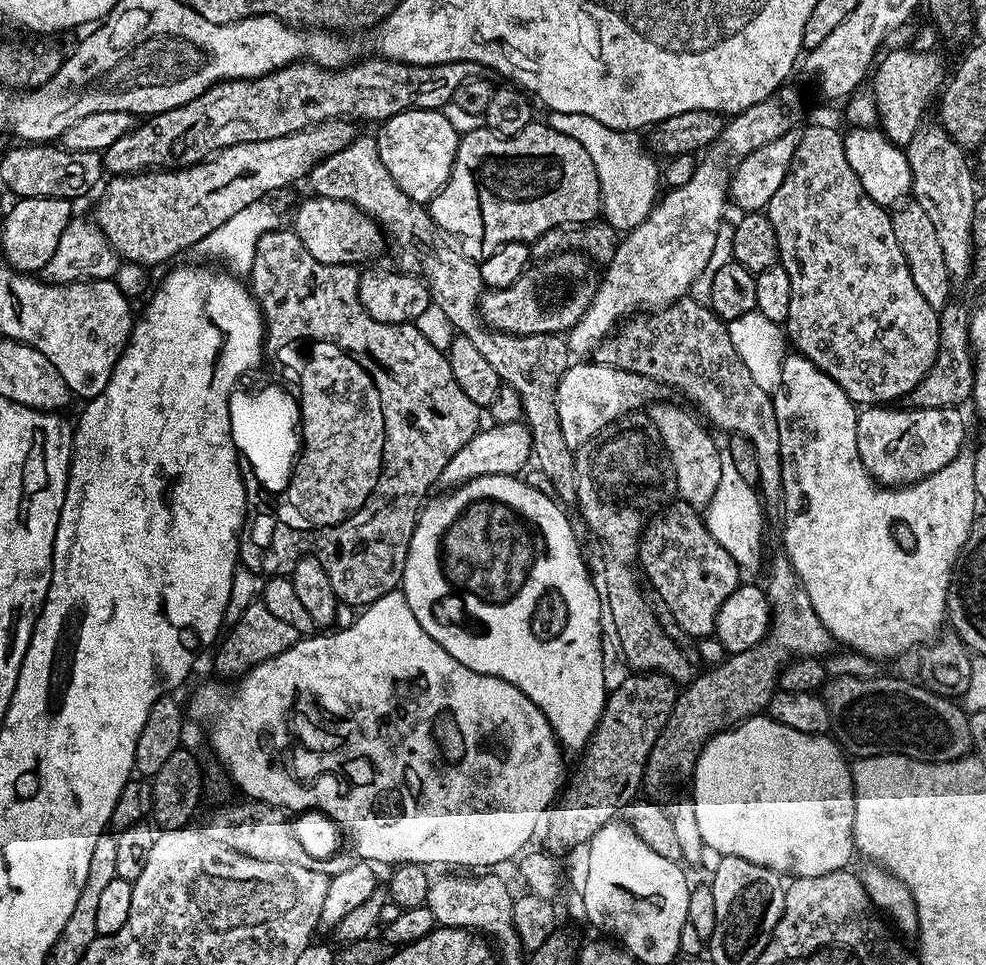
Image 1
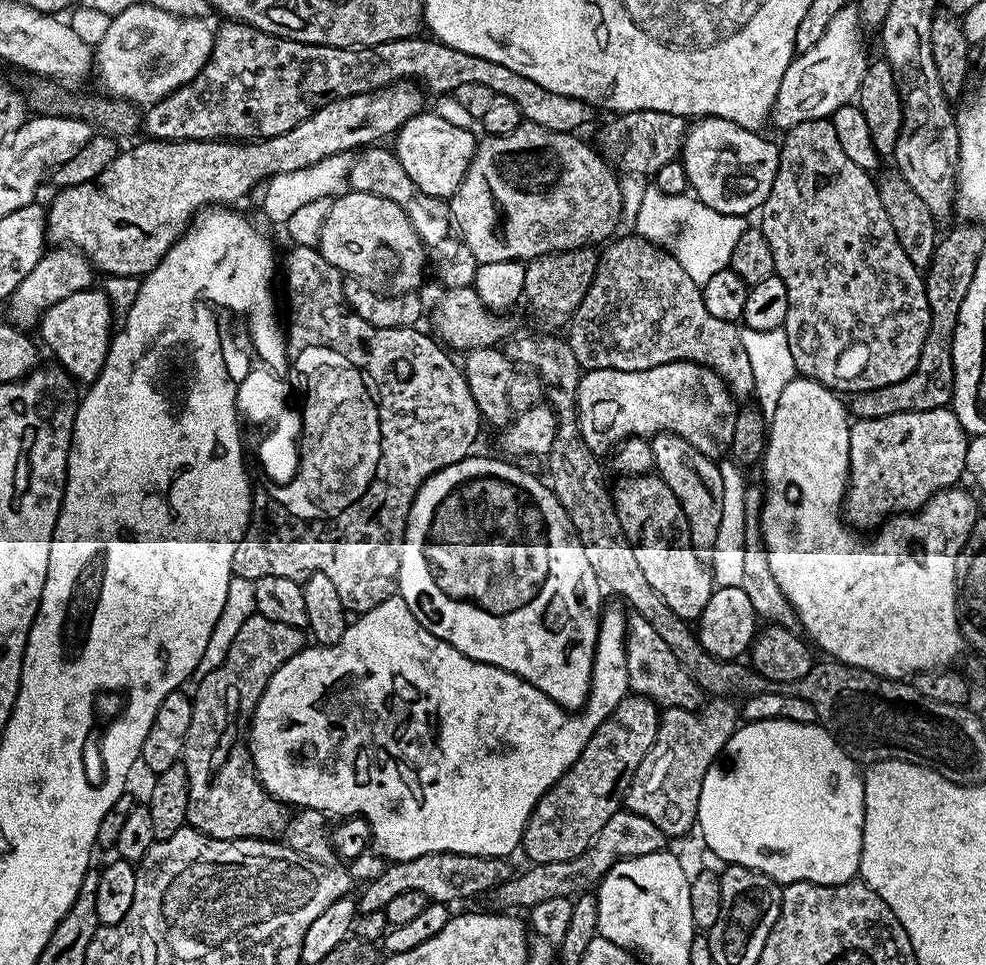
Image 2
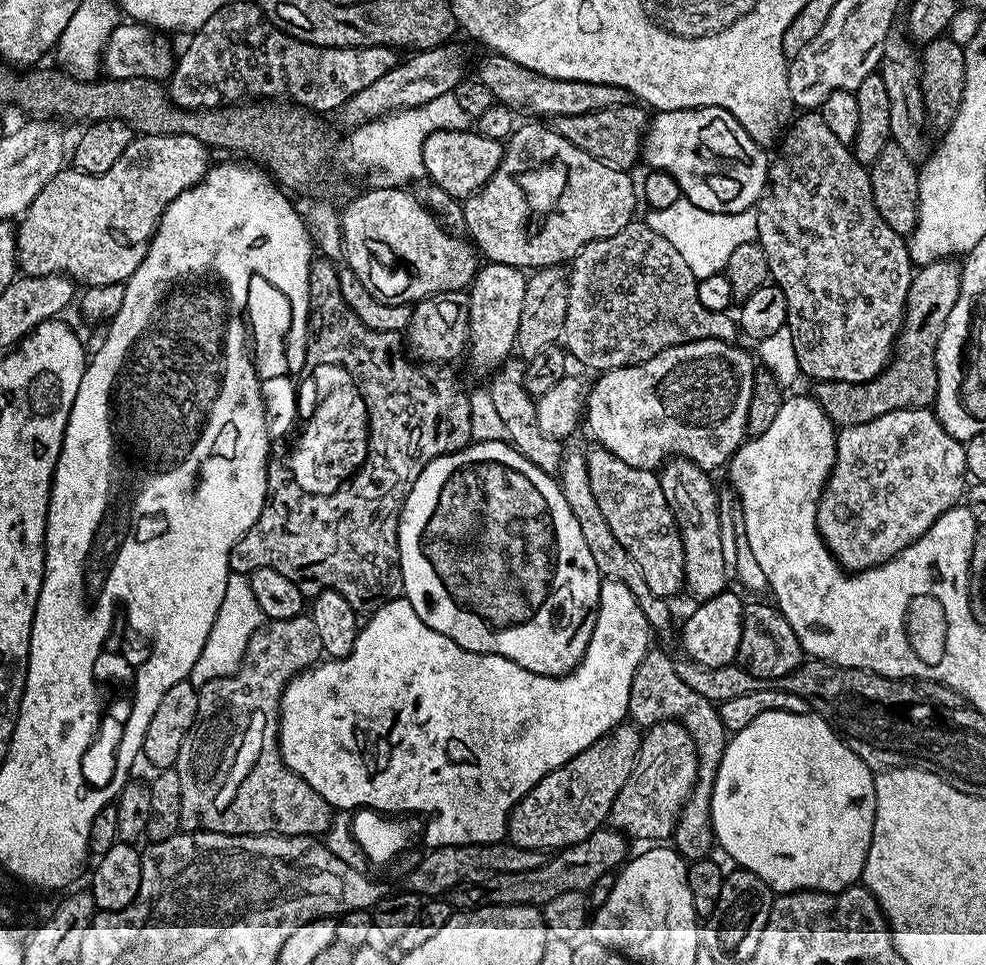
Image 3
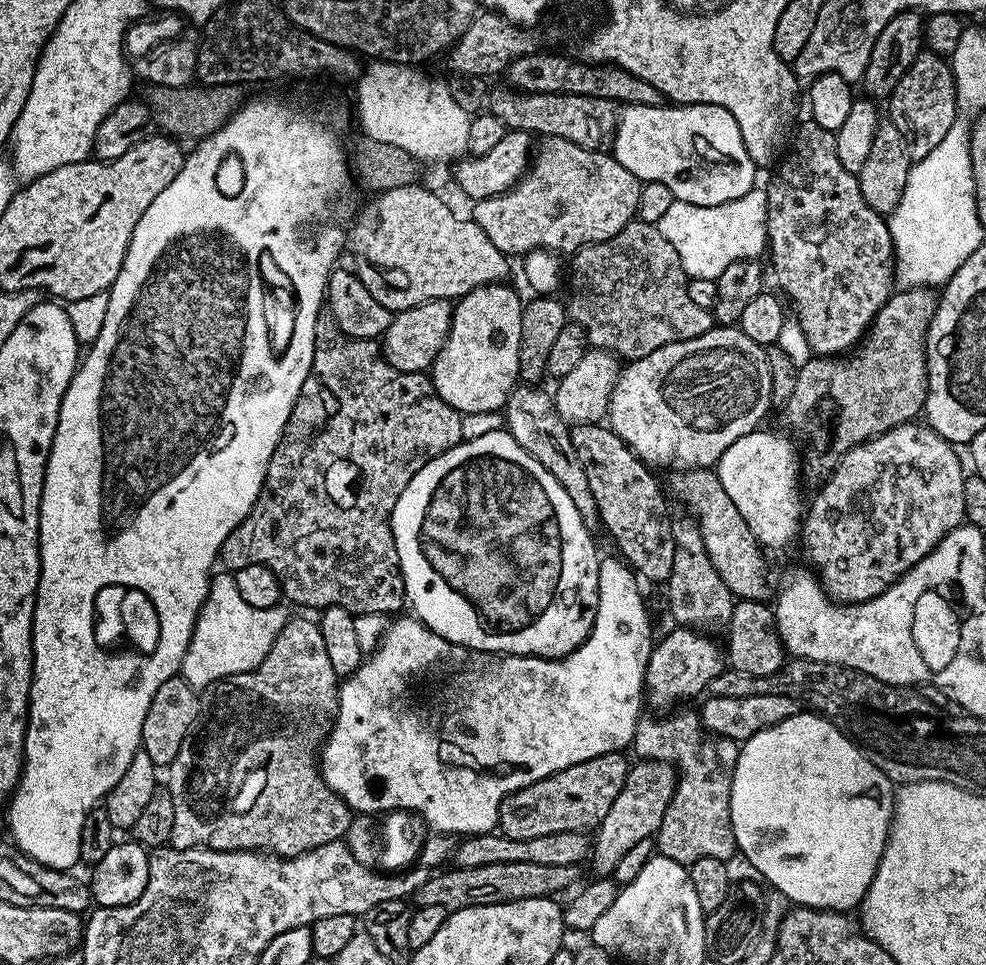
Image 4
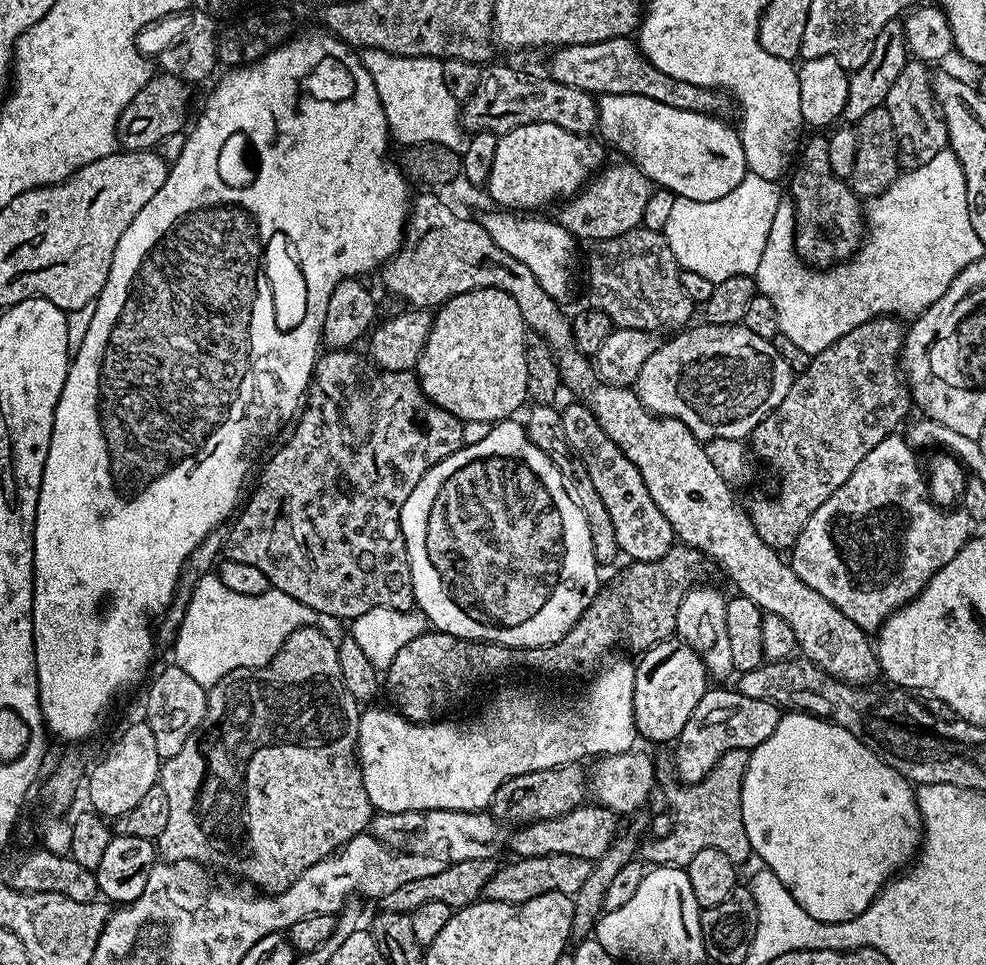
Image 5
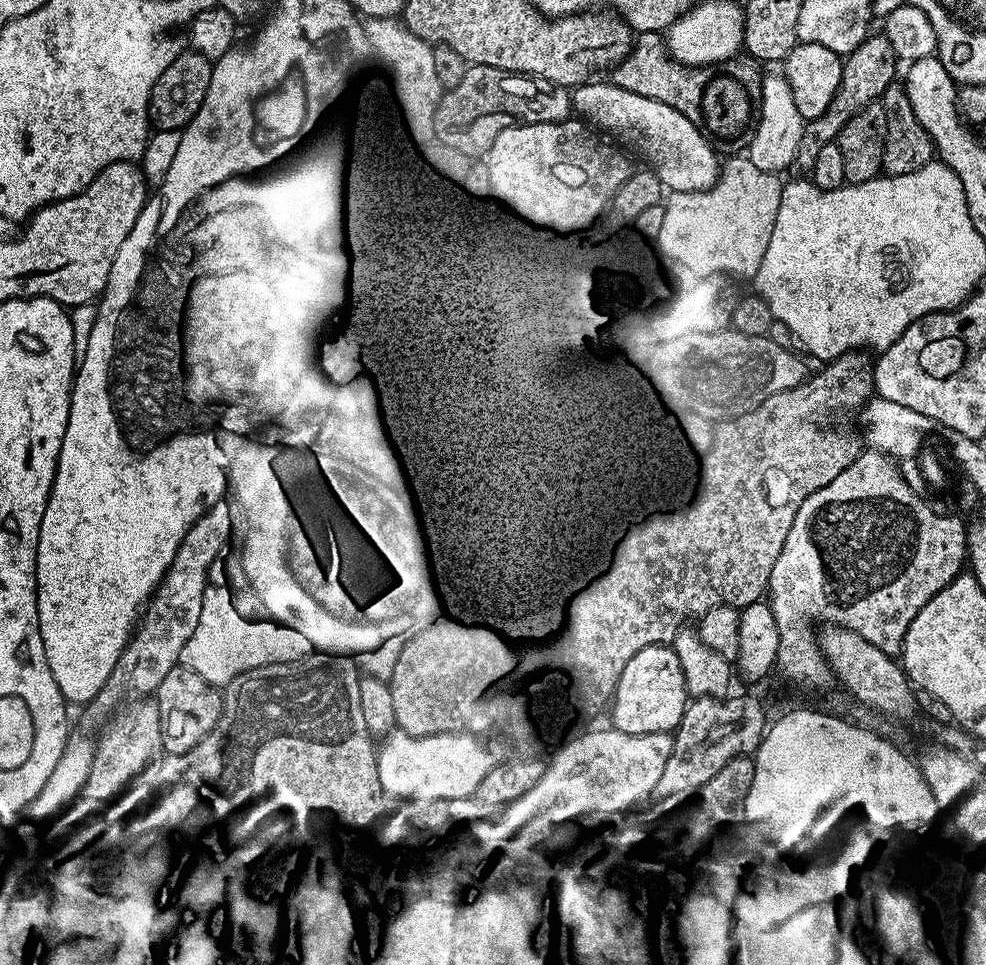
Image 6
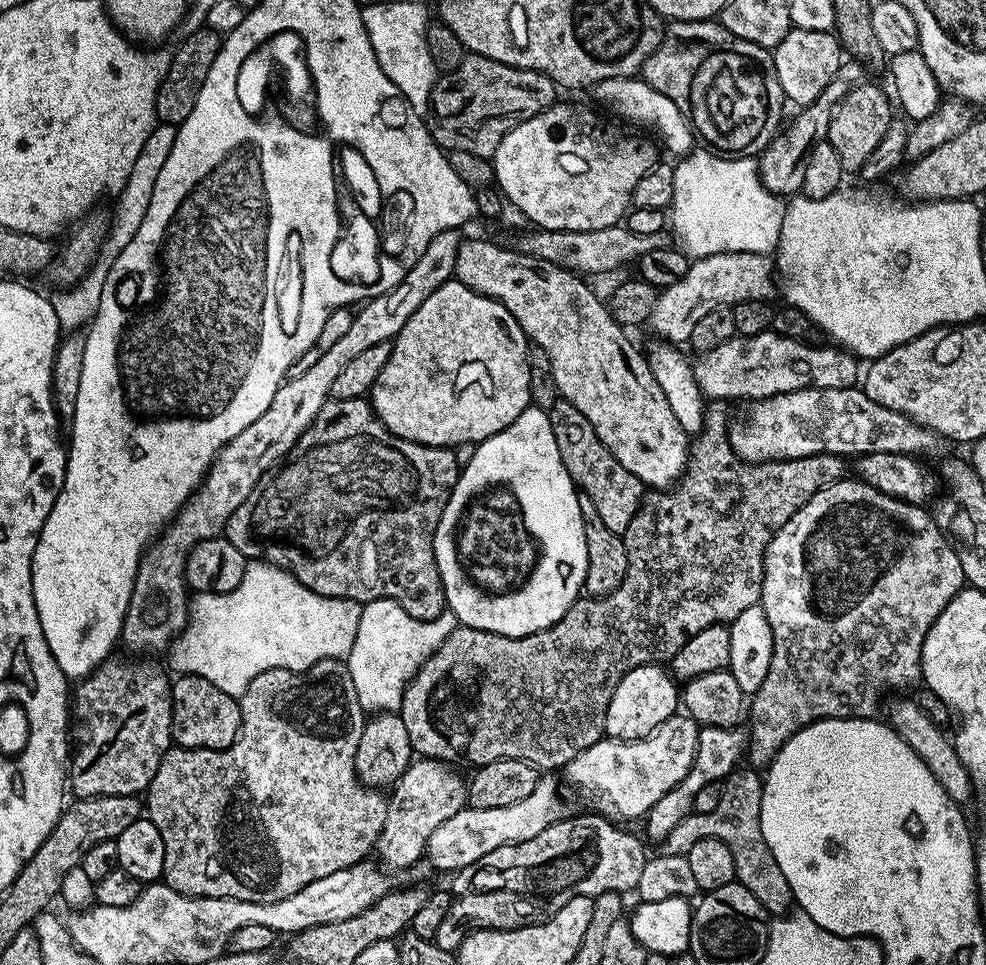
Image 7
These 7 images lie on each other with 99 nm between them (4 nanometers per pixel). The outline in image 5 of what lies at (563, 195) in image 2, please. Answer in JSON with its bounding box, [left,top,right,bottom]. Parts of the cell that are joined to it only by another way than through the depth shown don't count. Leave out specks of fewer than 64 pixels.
[558,163,654,242]

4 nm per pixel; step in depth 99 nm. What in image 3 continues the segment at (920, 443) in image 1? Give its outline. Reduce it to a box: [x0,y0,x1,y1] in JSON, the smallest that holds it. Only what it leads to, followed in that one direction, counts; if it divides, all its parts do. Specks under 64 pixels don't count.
[816,407,968,574]

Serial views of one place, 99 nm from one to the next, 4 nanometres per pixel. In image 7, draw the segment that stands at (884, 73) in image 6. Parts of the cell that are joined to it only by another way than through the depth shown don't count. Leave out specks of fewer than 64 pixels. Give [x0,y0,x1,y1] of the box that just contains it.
[758,62,866,198]

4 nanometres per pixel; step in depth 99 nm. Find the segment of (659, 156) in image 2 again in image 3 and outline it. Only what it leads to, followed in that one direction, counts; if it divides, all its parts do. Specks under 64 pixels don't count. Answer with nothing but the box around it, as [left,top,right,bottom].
[550,102,649,170]

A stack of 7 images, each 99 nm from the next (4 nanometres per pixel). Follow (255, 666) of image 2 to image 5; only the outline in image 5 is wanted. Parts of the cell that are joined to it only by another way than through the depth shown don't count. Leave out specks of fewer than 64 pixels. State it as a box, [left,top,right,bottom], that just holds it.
[158,626,374,894]

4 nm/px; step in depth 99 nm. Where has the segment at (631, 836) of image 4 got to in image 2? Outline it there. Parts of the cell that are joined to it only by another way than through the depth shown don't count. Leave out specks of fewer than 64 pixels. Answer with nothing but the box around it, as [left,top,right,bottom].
[624,698,742,838]

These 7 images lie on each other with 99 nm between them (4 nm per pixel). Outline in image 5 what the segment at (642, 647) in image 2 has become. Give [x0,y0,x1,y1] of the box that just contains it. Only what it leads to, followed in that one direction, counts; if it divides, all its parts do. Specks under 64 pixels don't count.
[639,748,753,869]

